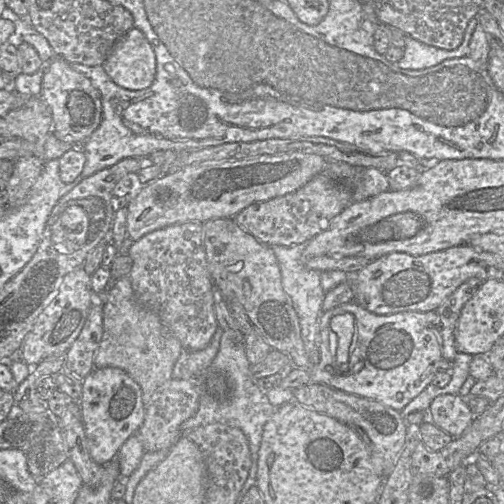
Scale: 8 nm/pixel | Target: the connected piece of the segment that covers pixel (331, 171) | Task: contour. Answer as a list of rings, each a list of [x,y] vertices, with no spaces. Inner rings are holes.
[[[328,161],[325,168],[298,190],[271,200],[256,202],[233,218],[245,231],[267,246],[293,246],[306,244],[319,233],[325,231],[332,220],[346,207],[354,203],[353,192],[360,179],[360,171],[369,167],[357,167],[342,161]]]

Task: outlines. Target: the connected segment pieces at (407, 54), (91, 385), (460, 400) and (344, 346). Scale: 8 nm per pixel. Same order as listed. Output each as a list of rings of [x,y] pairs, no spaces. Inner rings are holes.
[[[405,35],[404,55],[397,62],[401,69],[420,70],[440,64],[451,58],[468,56],[471,39],[464,39],[454,50],[445,50],[425,44],[408,35]]]
[[[94,368],[83,378],[82,394],[78,403],[90,455],[100,465],[116,459],[122,445],[137,432],[145,417],[143,393],[139,384],[120,368]]]
[[[458,394],[435,397],[426,413],[426,421],[431,421],[453,437],[460,436],[474,417],[466,398]]]
[[[350,302],[324,311],[320,317],[320,330],[321,345],[319,363],[314,364],[314,366],[310,368],[293,368],[280,379],[279,387],[295,390],[298,387],[308,384],[325,384],[347,393],[378,401],[385,406],[401,411],[412,399],[418,396],[427,386],[431,385],[433,378],[439,372],[439,363],[444,360],[442,357],[441,321],[436,311],[404,311],[389,315],[378,315],[365,309],[356,302]]]

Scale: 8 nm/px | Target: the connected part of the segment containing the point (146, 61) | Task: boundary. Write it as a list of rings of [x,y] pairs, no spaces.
[[[137,28],[129,30],[113,45],[101,66],[116,85],[129,90],[148,88],[157,72],[154,49]]]

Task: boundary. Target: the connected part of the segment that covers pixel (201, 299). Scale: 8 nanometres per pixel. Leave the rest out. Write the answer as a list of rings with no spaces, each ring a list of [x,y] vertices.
[[[192,221],[154,230],[139,240],[133,241],[127,254],[132,259],[129,278],[138,302],[161,317],[177,336],[184,349],[188,351],[204,349],[218,329],[218,323],[214,309],[216,287],[208,270],[203,223]]]

